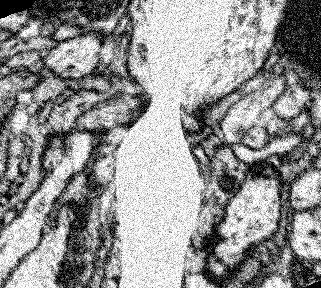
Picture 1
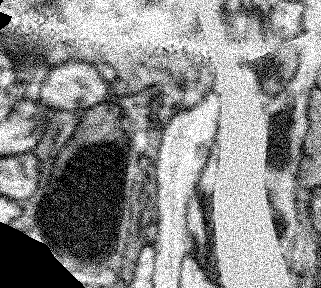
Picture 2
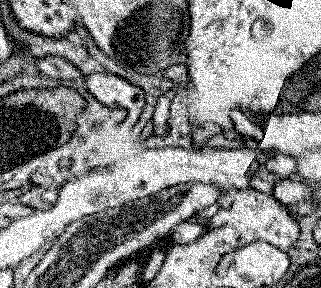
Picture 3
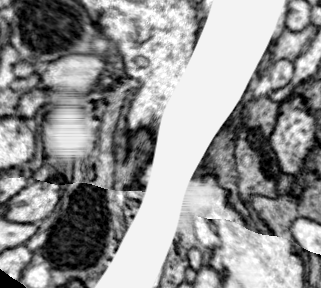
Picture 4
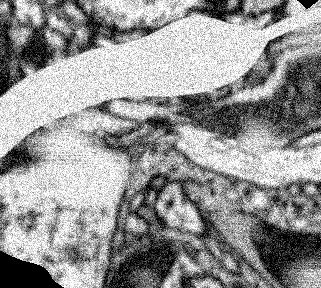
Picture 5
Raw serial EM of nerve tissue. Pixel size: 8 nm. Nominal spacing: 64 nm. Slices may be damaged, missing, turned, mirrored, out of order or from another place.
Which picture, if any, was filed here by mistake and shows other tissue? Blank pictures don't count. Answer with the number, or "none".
none

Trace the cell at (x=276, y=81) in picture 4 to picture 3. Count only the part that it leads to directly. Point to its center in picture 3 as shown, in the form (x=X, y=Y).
(x=279, y=165)

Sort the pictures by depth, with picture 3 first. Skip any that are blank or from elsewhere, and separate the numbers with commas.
3, 5, 2, 1, 4

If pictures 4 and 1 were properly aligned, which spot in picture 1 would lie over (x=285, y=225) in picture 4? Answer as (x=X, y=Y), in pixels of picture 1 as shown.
(x=190, y=274)

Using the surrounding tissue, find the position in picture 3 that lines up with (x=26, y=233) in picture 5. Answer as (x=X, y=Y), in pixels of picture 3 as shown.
(x=274, y=23)

